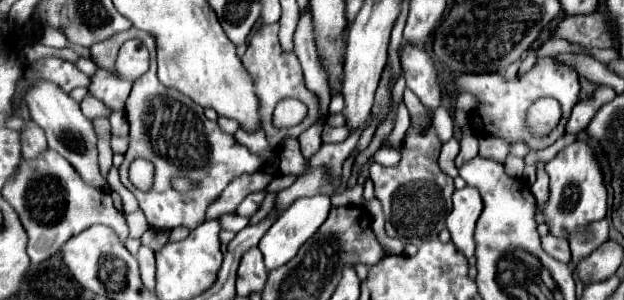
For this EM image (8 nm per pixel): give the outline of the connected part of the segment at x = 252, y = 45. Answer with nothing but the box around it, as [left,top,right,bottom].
[241,22,321,150]

